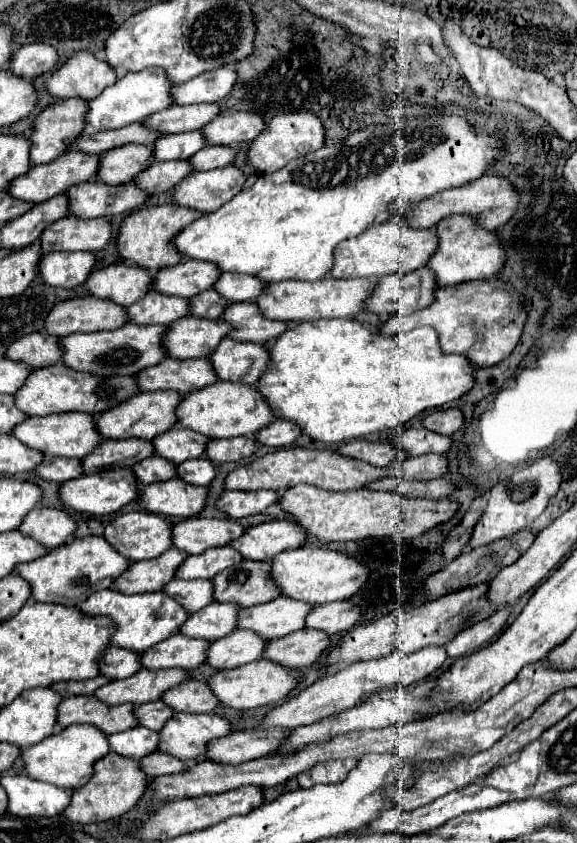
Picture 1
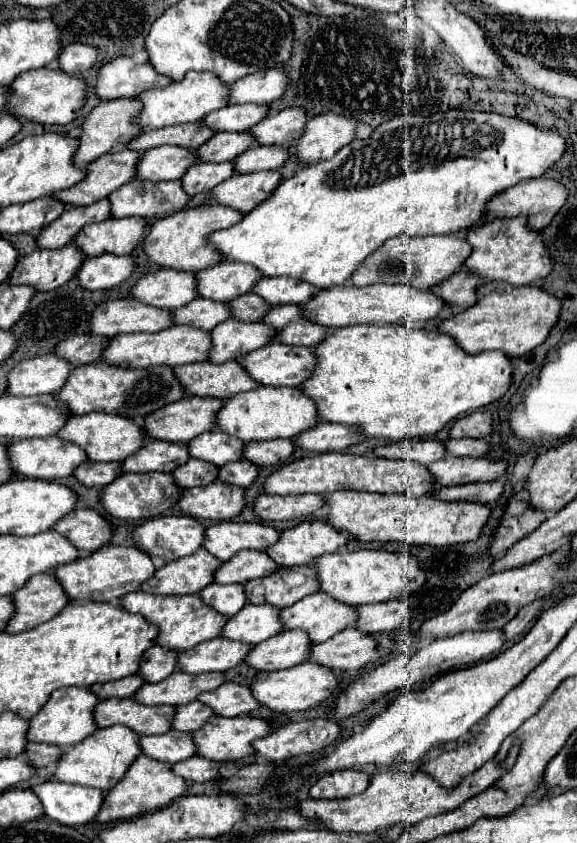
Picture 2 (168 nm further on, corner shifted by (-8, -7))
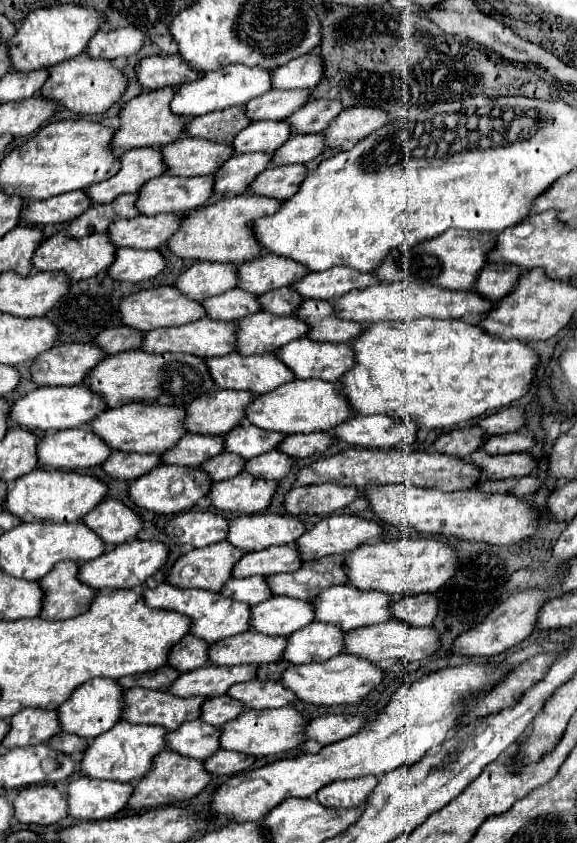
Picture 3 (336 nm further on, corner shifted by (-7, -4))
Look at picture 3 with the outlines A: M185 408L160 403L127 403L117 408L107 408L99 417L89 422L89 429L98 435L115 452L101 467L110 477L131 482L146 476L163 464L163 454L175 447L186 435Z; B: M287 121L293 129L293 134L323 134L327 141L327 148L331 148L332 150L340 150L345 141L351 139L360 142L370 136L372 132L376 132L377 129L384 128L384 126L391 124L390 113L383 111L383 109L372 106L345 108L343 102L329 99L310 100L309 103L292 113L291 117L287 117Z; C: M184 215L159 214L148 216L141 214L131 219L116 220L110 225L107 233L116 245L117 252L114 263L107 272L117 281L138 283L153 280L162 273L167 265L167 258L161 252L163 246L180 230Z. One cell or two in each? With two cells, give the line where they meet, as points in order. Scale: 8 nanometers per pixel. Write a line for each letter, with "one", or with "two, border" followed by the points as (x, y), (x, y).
A: two, border (115, 451), (158, 452), (162, 454)
B: two, border (345, 108), (333, 121), (323, 133)
C: two, border (117, 248), (128, 246), (133, 248), (160, 249)

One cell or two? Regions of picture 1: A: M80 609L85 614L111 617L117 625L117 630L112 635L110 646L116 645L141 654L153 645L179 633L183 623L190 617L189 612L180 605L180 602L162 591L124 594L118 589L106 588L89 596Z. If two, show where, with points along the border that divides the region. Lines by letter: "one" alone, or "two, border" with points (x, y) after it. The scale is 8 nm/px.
A: one

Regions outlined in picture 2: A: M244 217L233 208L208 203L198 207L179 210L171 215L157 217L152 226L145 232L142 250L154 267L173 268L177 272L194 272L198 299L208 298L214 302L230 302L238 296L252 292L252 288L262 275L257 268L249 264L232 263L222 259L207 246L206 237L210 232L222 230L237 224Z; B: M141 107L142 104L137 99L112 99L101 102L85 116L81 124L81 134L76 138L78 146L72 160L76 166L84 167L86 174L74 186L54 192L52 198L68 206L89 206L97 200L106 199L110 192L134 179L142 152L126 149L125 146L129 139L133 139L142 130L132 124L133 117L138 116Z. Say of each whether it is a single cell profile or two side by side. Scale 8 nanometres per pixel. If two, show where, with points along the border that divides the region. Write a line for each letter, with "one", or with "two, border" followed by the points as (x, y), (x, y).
A: two, border (221, 259), (212, 266), (199, 269), (194, 273)
B: two, border (124, 148), (101, 154), (84, 167)

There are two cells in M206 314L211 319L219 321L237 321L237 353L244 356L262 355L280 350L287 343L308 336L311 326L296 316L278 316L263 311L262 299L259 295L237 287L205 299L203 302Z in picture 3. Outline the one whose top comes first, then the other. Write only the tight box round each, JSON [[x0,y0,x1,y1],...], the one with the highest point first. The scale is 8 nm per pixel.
[[203,287,263,321],[237,310,311,356]]

